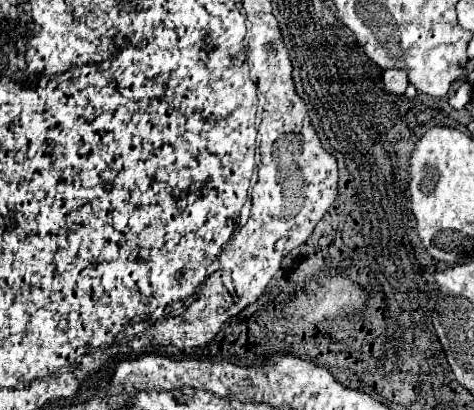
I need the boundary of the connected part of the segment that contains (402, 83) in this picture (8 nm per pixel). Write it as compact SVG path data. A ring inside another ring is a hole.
M387 69L383 71L383 83L385 83L385 91L389 93L395 93L395 95L403 95L407 85L409 85L409 79L407 79L407 69Z

